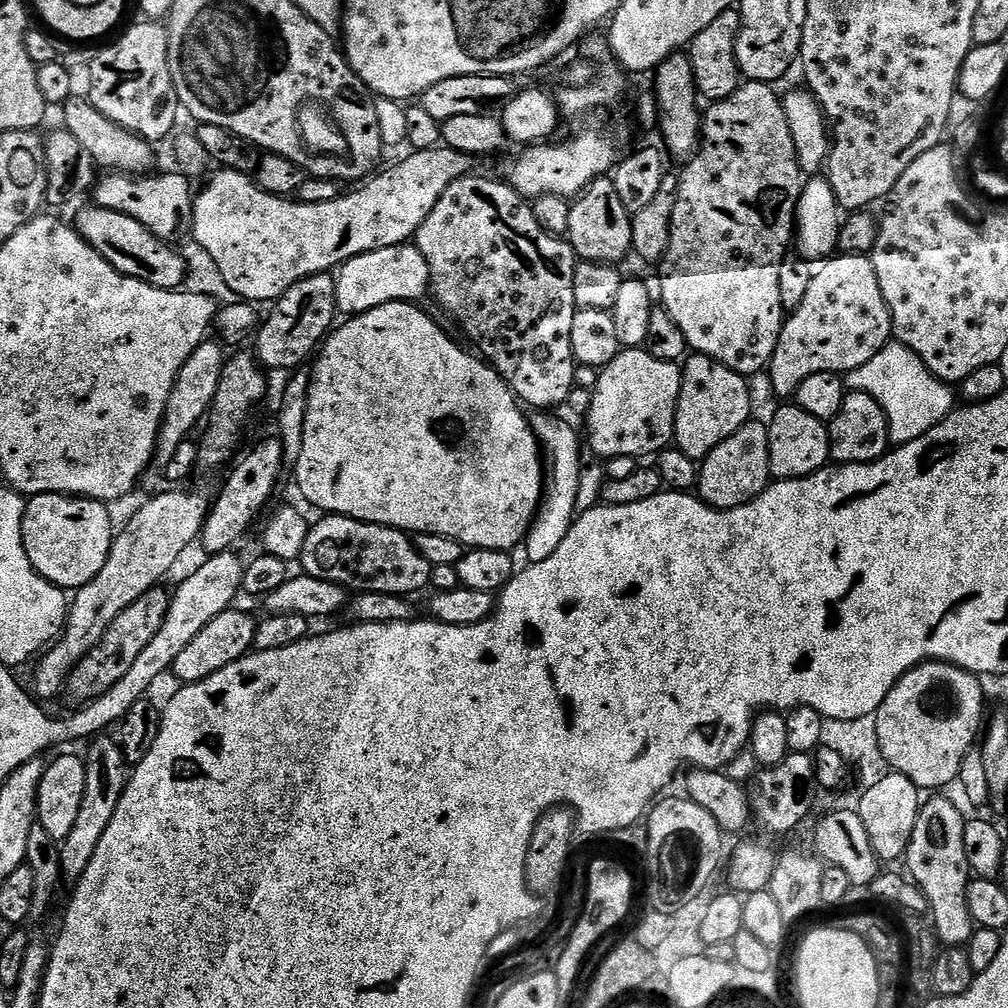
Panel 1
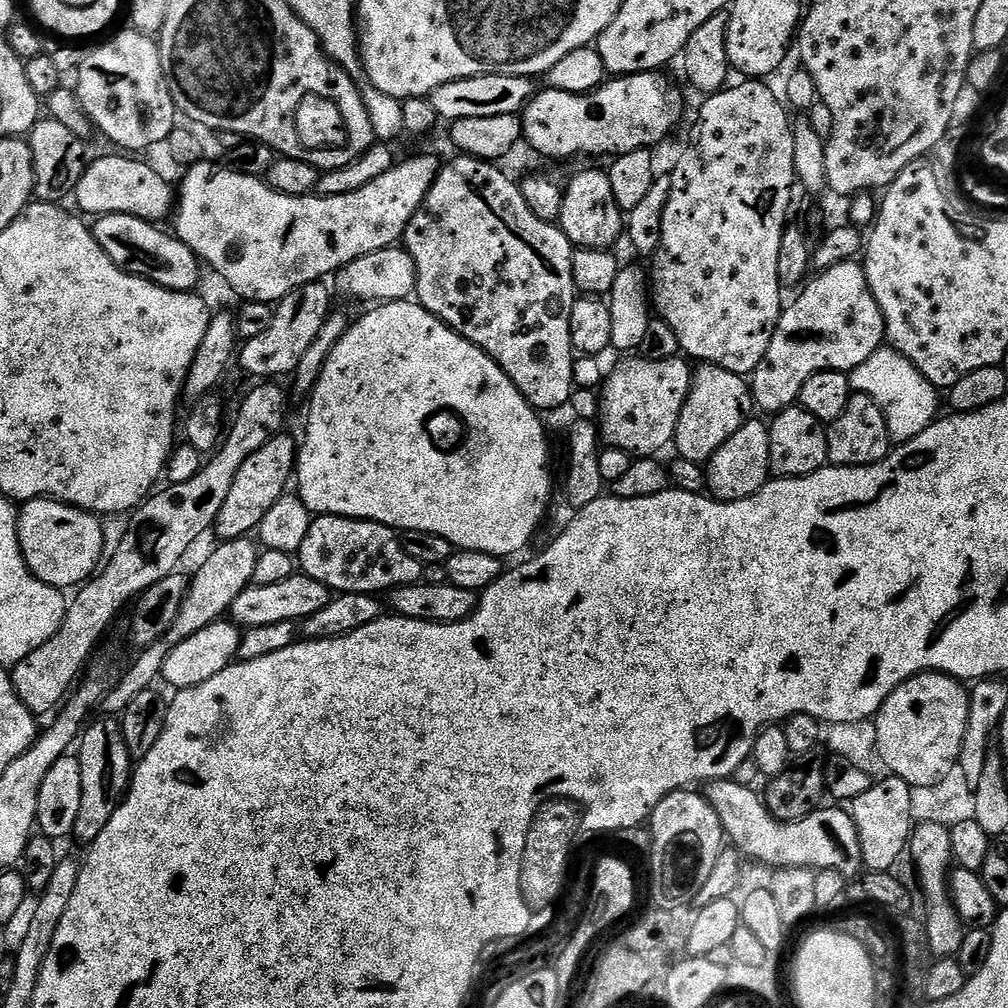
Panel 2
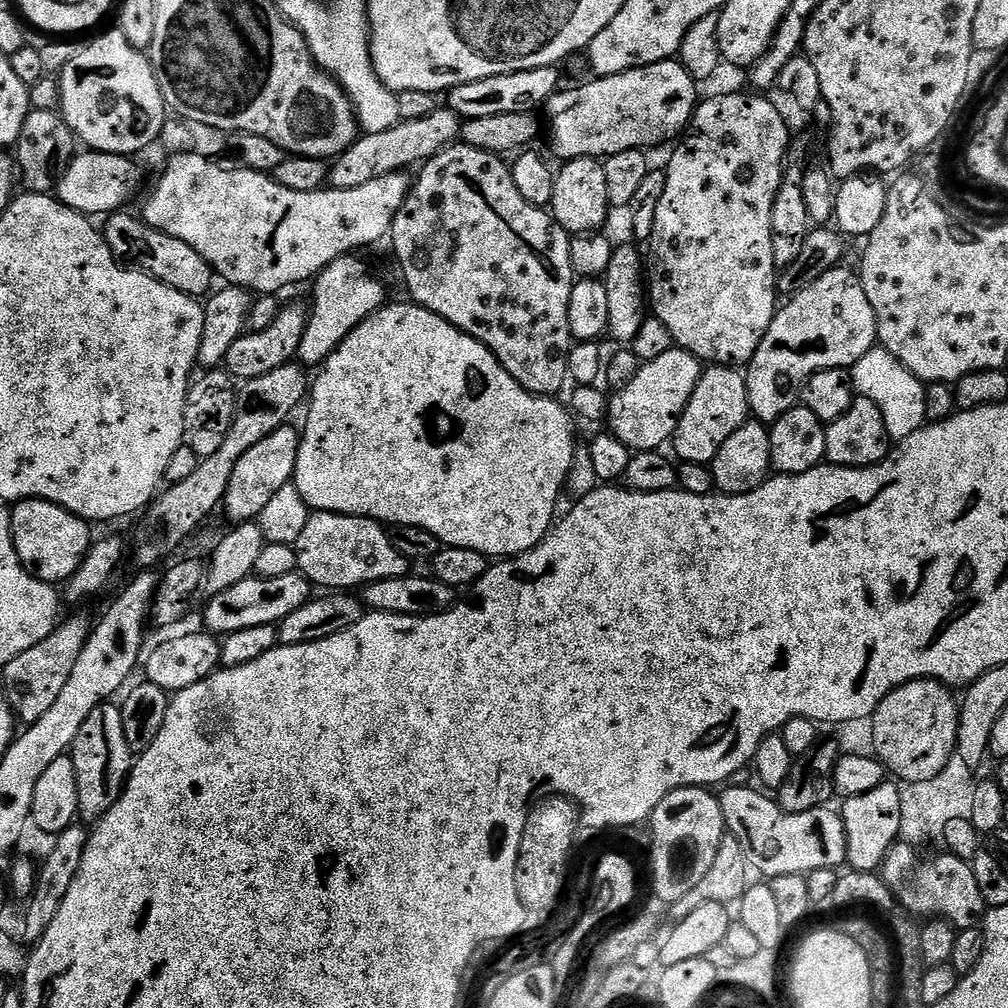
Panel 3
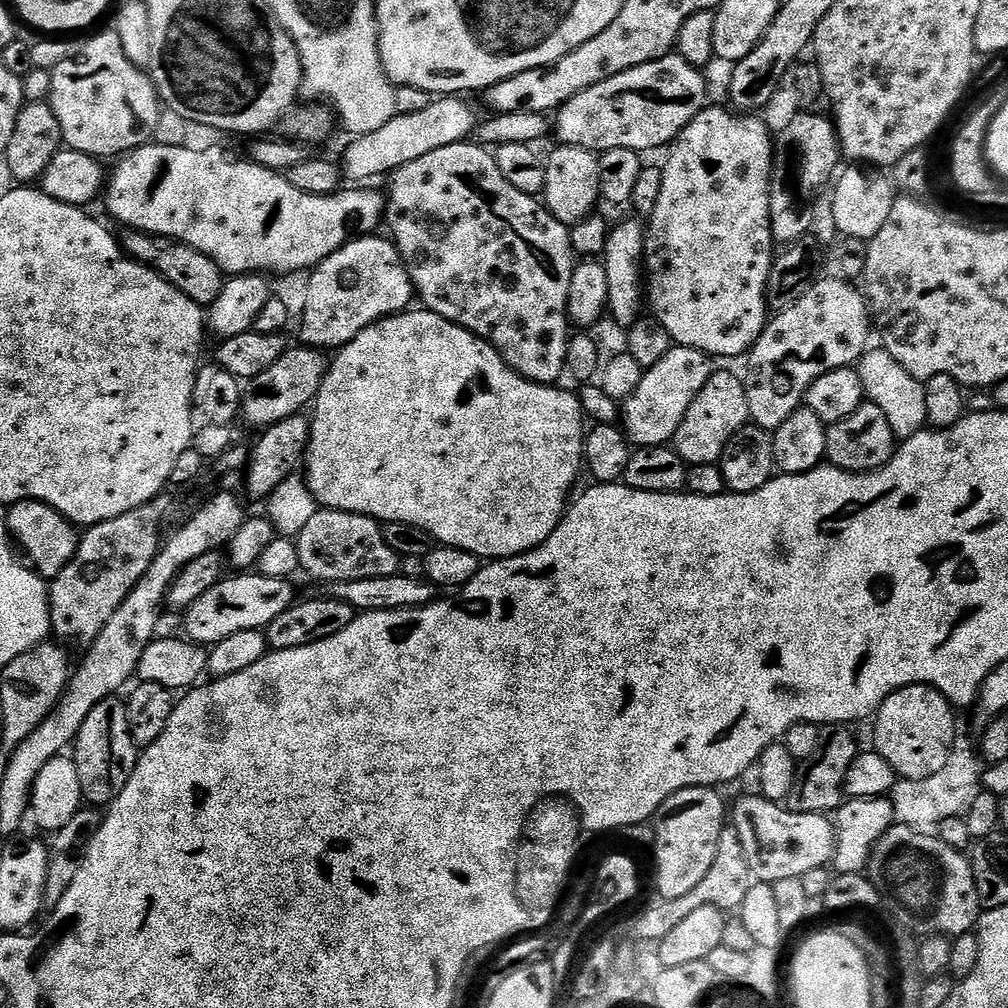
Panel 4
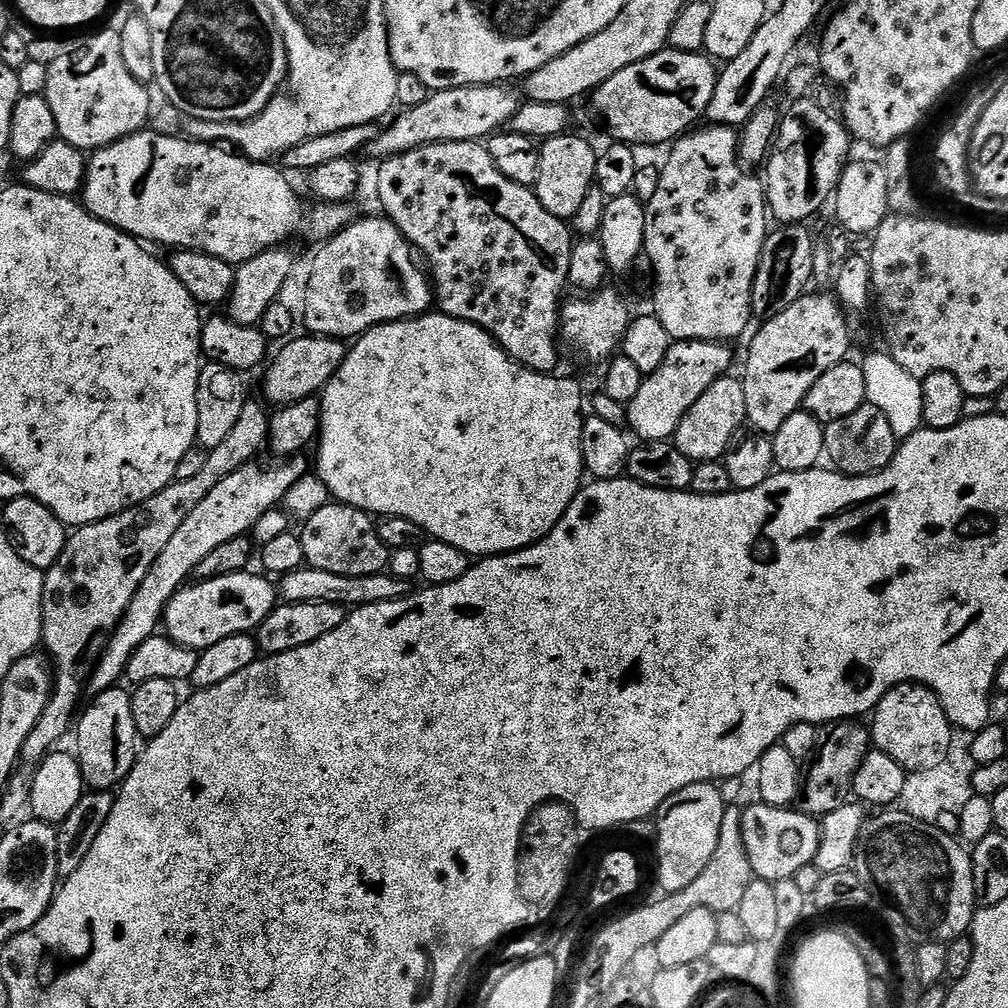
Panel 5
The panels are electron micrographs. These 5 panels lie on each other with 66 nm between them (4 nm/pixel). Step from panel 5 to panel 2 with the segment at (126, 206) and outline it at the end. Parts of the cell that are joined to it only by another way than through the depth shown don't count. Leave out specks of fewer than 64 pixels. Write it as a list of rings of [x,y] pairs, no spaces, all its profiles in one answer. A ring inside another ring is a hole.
[[[412,156],[409,160],[402,161],[401,164],[400,161],[393,163],[392,168],[386,170],[386,174],[374,178],[374,182],[362,186],[362,190],[358,190],[354,194],[291,196],[290,194],[278,194],[278,190],[268,187],[261,177],[250,176],[243,170],[237,170],[237,172],[208,172],[206,165],[207,163],[204,162],[191,165],[185,171],[188,173],[185,174],[180,188],[178,184],[178,203],[174,208],[174,221],[176,220],[174,235],[182,242],[186,242],[186,246],[190,246],[190,250],[194,250],[194,254],[200,257],[207,267],[209,264],[241,296],[241,301],[271,305],[275,305],[277,302],[283,300],[284,297],[289,296],[296,288],[301,288],[307,284],[314,284],[331,277],[343,268],[345,264],[354,262],[359,256],[368,255],[383,248],[393,247],[403,237],[404,228],[410,222],[410,218],[414,218],[414,214],[422,206],[426,194],[432,189],[432,184],[436,181],[436,175],[440,173],[442,167],[441,161],[436,161],[432,156]]]

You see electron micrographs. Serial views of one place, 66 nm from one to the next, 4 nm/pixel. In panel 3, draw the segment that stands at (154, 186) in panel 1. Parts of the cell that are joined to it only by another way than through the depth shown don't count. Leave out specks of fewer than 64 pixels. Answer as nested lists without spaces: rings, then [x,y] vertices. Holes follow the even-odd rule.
[[[81,151],[72,157],[70,166],[56,186],[55,197],[70,210],[89,218],[107,217],[125,207],[124,203],[140,188],[140,172],[135,159],[109,152]]]

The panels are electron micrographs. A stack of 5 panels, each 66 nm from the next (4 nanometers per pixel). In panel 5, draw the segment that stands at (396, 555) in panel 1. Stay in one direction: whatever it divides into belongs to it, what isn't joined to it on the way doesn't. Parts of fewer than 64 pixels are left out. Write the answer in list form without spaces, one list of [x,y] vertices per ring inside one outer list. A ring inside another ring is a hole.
[[[339,502],[326,503],[313,517],[303,521],[304,529],[299,529],[305,565],[349,578],[388,572],[390,550],[382,542],[376,525],[377,521],[360,508]]]

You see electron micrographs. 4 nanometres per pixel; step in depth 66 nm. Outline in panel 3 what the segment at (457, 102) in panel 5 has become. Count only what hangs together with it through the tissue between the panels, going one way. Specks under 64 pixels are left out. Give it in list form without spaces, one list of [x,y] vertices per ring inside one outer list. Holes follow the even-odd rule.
[[[440,106],[428,117],[418,120],[401,119],[400,123],[390,130],[382,130],[382,134],[361,135],[347,152],[335,157],[330,168],[331,187],[338,190],[354,190],[354,186],[366,186],[366,182],[374,182],[374,178],[404,172],[412,167],[415,169],[423,165],[425,160],[433,160],[439,152],[443,152],[461,132],[460,117],[451,108]]]

